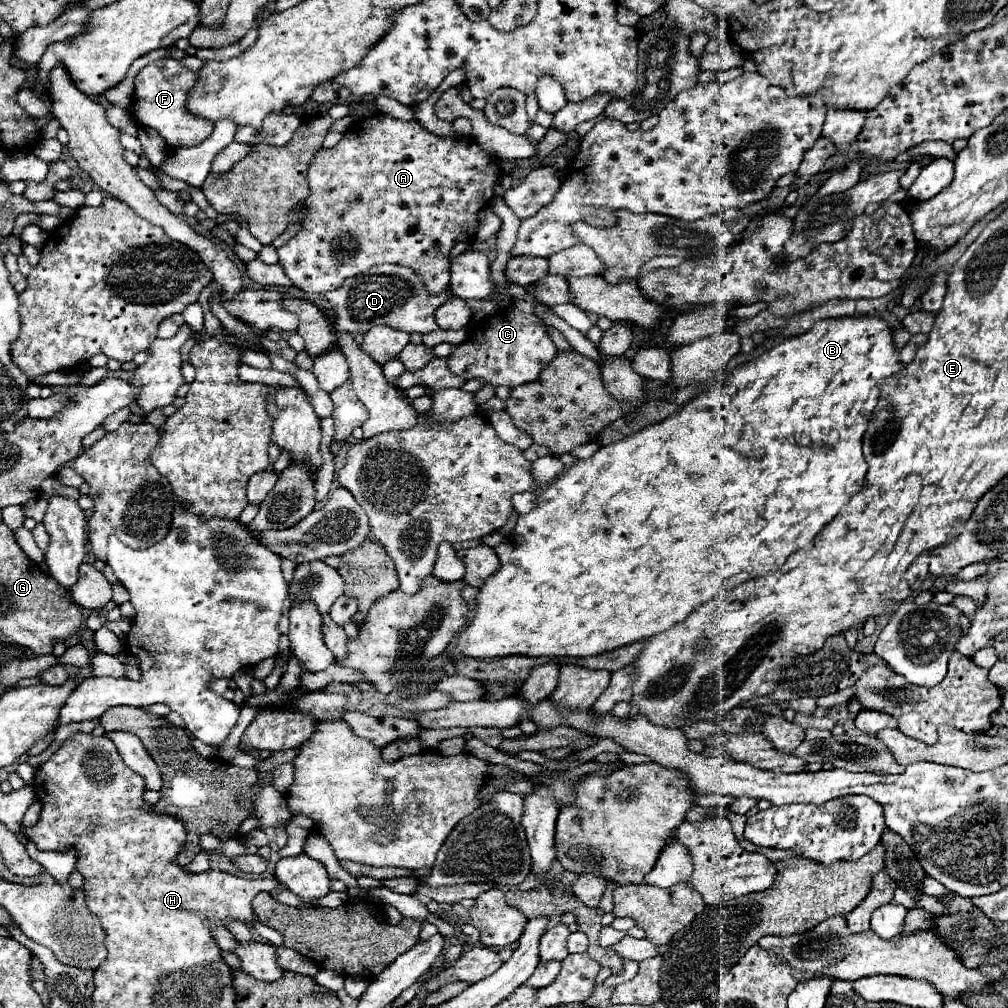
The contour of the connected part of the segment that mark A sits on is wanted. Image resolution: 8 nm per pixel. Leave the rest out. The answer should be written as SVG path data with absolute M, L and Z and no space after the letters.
M379 114L379 116L373 116L369 120L363 120L359 124L353 124L345 134L343 138L339 140L337 146L333 148L321 148L311 166L309 166L309 188L311 188L311 196L307 200L303 200L301 208L305 210L303 212L303 220L299 220L301 228L299 232L287 240L281 248L279 248L279 264L283 266L285 274L291 278L293 286L303 290L303 292L315 292L315 294L323 294L327 290L335 290L339 288L339 282L343 282L345 278L353 278L357 274L363 274L367 268L375 266L375 264L401 264L401 266L409 266L413 268L425 282L427 290L433 292L433 294L439 294L443 288L447 288L449 284L449 252L453 250L453 246L457 242L471 242L475 232L477 232L477 212L481 208L485 208L491 198L493 198L493 184L499 180L499 166L497 166L497 160L493 156L489 156L487 152L483 152L479 148L479 144L475 144L475 140L471 138L441 138L441 136L435 136L431 132L427 132L421 124L417 122L403 122L403 120L395 120L387 114Z

